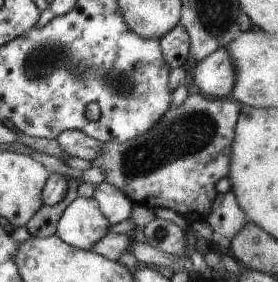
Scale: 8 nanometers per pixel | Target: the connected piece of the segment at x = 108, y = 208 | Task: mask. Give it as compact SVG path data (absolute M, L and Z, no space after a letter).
M106 181L99 182L92 198L96 198L103 214L112 225L130 219L134 203L119 187Z

